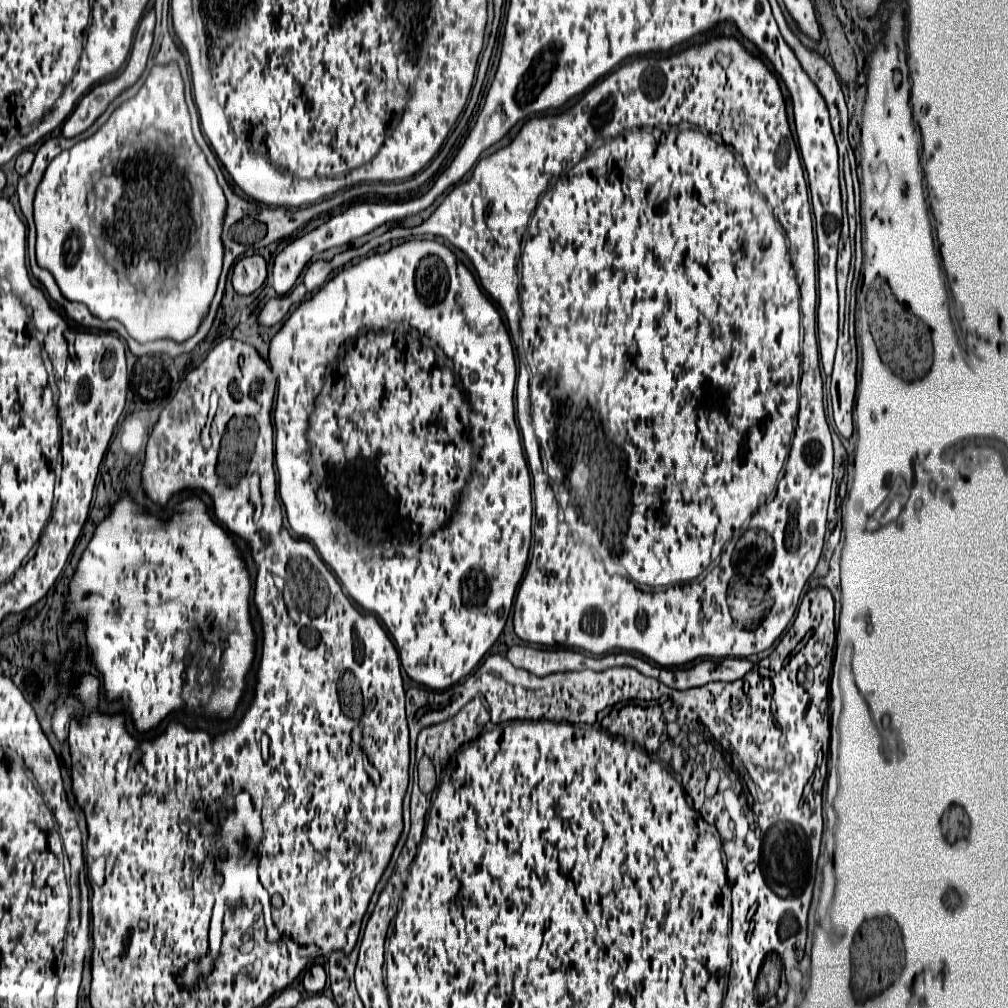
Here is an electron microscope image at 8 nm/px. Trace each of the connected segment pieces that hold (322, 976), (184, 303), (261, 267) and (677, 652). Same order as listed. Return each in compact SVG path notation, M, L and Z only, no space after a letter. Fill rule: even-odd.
M313 964L307 968L305 972L305 978L303 978L303 986L309 994L317 994L325 988L325 980L327 980L327 974L325 974L325 968L321 964Z
M177 62L155 64L141 90L133 98L125 100L119 108L115 108L109 120L93 136L89 136L87 140L79 140L69 150L63 150L47 166L33 202L33 218L37 228L37 264L51 270L55 282L59 284L59 290L67 300L85 304L89 312L103 322L111 318L119 320L123 326L127 326L127 332L133 340L145 344L169 338L181 344L195 336L199 324L203 322L203 316L207 316L209 312L211 300L217 290L223 266L221 230L225 210L225 194L191 132L191 116L185 104L179 66ZM149 126L159 126L159 130L165 132L171 142L175 142L175 148L183 146L187 152L187 162L185 158L175 158L175 164L163 164L165 158L153 158L149 152L145 152L145 148L137 148L137 140L127 140L127 134L139 134Z
M245 256L233 268L233 288L237 294L253 294L267 278L267 262L263 256Z
M713 36L713 38L709 38L709 40L707 40L707 42L703 42L703 44L699 44L699 46L697 46L697 44L695 44L695 46L689 46L689 48L685 48L685 50L681 50L681 52L677 52L677 54L671 54L671 56L667 56L667 58L655 58L655 56L641 56L641 58L635 58L635 60L631 60L631 62L627 62L627 64L623 64L623 66L619 66L619 68L617 68L617 70L613 70L613 72L611 72L611 74L609 74L609 76L607 76L607 78L605 78L605 80L601 80L601 82L599 82L599 84L595 84L595 86L591 86L591 88L589 88L589 90L587 90L587 92L585 92L585 94L583 94L583 96L581 96L581 98L579 98L579 100L577 100L577 102L575 102L575 104L573 104L573 106L569 106L569 108L567 108L567 110L563 110L563 112L559 112L559 114L549 114L549 116L535 116L535 118L531 118L531 120L527 120L527 122L525 122L525 124L523 124L523 126L521 126L521 130L519 130L519 134L517 134L517 136L515 136L515 138L513 138L513 142L511 142L511 144L509 144L509 146L505 146L505 148L501 148L501 150L497 150L497 152L495 152L495 154L491 154L491 156L487 156L487 158L483 158L483 160L479 160L479 162L477 162L477 166L475 166L475 170L473 170L473 174L471 174L471 178L469 178L469 180L465 180L465 182L461 182L461 184L457 184L457 186L455 186L455 188L453 188L453 190L451 190L451 192L449 192L449 194L447 194L447 196L445 196L445 200L443 200L443 202L441 202L441 204L439 204L439 208L437 208L437 210L435 210L435 212L433 212L433 216L431 216L431 218L429 218L429 220L425 220L425 222L423 222L423 224L421 224L421 226L417 226L417 228L393 228L393 230L389 230L389 232L385 232L385 234L383 234L383 236L379 236L379 238L373 238L373 240L369 240L369 242L367 242L367 244L365 244L365 246L361 246L361 248L353 248L353 250L345 250L345 252L341 252L341 254L337 254L337 256L335 256L335 258L333 258L333 260L331 260L331 262L325 262L325 260L317 260L317 262L313 262L313 264L311 264L311 266L309 266L309 268L307 268L307 272L305 272L305 274L303 274L303 282L299 282L299 284L297 284L297 286L295 286L295 288L293 288L293 292L291 292L291 294L289 294L289 296L281 296L281 298L275 298L275 300L269 300L269 302L267 302L267 304L265 304L265 308L263 308L263 310L261 310L261 316L259 316L259 322L261 322L261 324L265 324L265 326L275 326L275 324L279 324L279 322L281 322L281 320L283 320L283 318L285 318L285 314L287 314L287 312L289 312L289 306L291 306L291 304L295 304L295 302L301 302L301 300L303 300L303 298L305 298L305 296L307 296L307 294L313 294L313 292L317 292L317 290L319 290L319 288L321 288L321 286L323 286L323 284L325 284L325 282L327 282L327 280L329 280L329 274L331 274L331 272L333 272L333 270L337 270L337 268L343 268L343 266L345 266L345 264L347 264L347 262L351 262L351 260L353 260L353 258L361 258L361 256L365 256L365 254L367 254L367 252L371 252L371 250L373 250L373 248L377 248L377 246L379 246L379 244L383 244L383 242L389 242L389 240L405 240L405 238L413 238L413 236L423 236L423 234L431 234L431 236L439 236L439 238L443 238L443 240L447 240L447 242L451 242L451 244L453 244L453 246L455 246L455 248L459 248L459 250L461 250L461 252L465 252L465 254L467 254L467 258L469 258L469 260L471 260L471 264L473 264L473 266L475 266L475 270L476 270L476 272L477 272L477 275L478 275L478 278L479 278L479 282L480 282L480 285L481 285L481 286L482 286L482 288L484 288L484 291L485 291L485 292L486 292L486 293L487 293L487 294L488 294L488 295L489 295L489 297L490 297L490 298L491 298L491 299L493 299L493 300L494 300L494 301L495 301L495 303L496 303L496 304L499 304L499 306L500 306L500 307L501 307L501 310L502 310L502 312L503 312L503 313L504 313L504 314L505 314L505 317L506 317L506 319L508 319L508 323L509 323L509 333L510 333L510 336L511 336L511 340L512 340L512 342L513 342L513 344L514 344L514 346L515 346L515 351L516 351L516 353L517 353L517 357L518 357L518 374L519 374L519 368L520 368L520 366L521 366L521 367L525 367L525 368L527 368L527 372L528 372L528 374L530 374L530 375L531 375L531 378L529 378L529 380L527 380L527 392L525 392L525 390L523 390L523 392L521 392L521 394L519 394L519 396L517 396L517 418L519 418L519 428L521 428L521 436L523 436L523 446L525 446L525 454L527 454L527 464L529 464L529 470L531 470L531 476L532 476L532 482L533 482L533 493L534 493L534 507L535 507L535 524L533 524L533 558L531 558L531 562L529 562L529 566L527 566L527 570L525 570L525 576L523 576L523 580L521 580L521 584L519 584L519 592L517 592L517 598L515 598L515 606L513 606L513 626L515 626L515 634L517 634L517 636L519 636L519 638L521 638L521 640L523 640L523 642L529 642L529 644L539 644L539 646L547 646L547 648L559 648L559 646L561 646L561 648L577 648L577 650L587 650L587 652L591 652L591 654L595 654L595 656L603 656L603 654L605 654L605 652L609 652L609 650L613 650L613 648L621 648L621 650L625 650L625 652L637 652L637 654L643 654L643 656L645 656L645 658L649 658L649 660L653 660L653 662L657 662L657 664L659 664L659 666L663 666L663 668L671 668L671 666L683 666L683 664L689 664L689 662L693 662L693 660L699 660L699 658L729 658L729 656L735 656L735 658L747 658L747 656L753 656L753 654L759 654L759 652L763 652L763 650L767 650L767 648L769 648L769 646L771 646L771 644L773 644L773 642L775 642L775 640L777 640L777 638L779 638L779 636L781 636L781 632L783 632L783 630L785 630L785 628L787 628L787 624L789 624L789 623L790 623L790 621L791 621L791 620L792 620L792 618L793 618L793 617L794 617L794 615L795 615L795 612L796 612L796 611L797 611L797 608L798 608L798 607L797 607L797 606L798 606L798 605L799 605L799 596L801 596L801 595L802 595L802 593L803 593L803 590L804 590L804 587L805 587L805 586L806 586L806 584L807 584L807 582L808 582L808 579L809 579L809 576L811 576L811 574L813 574L813 570L815 570L815 566L817 566L817 560L819 560L819 556L821 556L821 548L823 548L823 545L824 545L824 538L825 538L825 532L826 532L826 530L827 530L827 510L828 510L828 504L829 504L829 499L830 499L830 493L831 493L831 487L832 487L832 483L833 483L833 466L834 466L834 451L833 451L833 442L832 442L832 436L831 436L831 430L830 430L830 427L829 427L829 424L828 424L828 423L827 423L827 419L829 419L829 418L831 418L831 417L833 417L833 410L832 410L832 406L831 406L831 400L830 400L830 395L829 395L829 393L828 393L828 392L829 392L829 391L823 391L823 386L824 386L824 382L823 382L823 380L822 380L822 377L821 377L821 376L822 376L822 375L823 375L823 373L821 373L821 371L820 371L820 368L819 368L819 345L818 345L818 344L817 344L817 332L816 332L816 327L817 327L817 323L816 323L816 316L817 316L817 305L818 305L818 306L819 306L819 304L818 304L818 303L817 303L817 301L818 301L818 298L819 298L819 282L818 282L818 295L817 295L817 291L816 291L816 290L817 290L817 266L818 266L818 274L819 274L819 258L818 258L818 262L817 262L817 240L815 240L815 235L814 235L814 228L815 228L815 227L816 227L816 226L817 226L817 222L815 222L815 214L813 214L813 204L811 204L811 196L809 196L809 194L808 194L808 185L807 185L807 182L806 182L806 179L805 179L805 176L804 176L804 168L803 168L803 164L802 164L802 159L801 159L801 156L799 156L799 150L797 150L797 144L795 144L795 140L791 140L791 130L789 130L789 122L787 122L787 110L785 110L785 98L783 98L783 92L781 92L781 86L779 86L779 80L777 80L777 76L775 76L775 74L773 74L773 72L771 72L771 70L769 70L769 66L767 66L767 64L765 64L765 60L763 60L763 58L761 58L761 56L755 56L755 54L751 54L751 52L749 52L749 50L747 50L747 48L745 48L745 46L743 46L743 44L741 44L741 42L739 42L739 38L735 38L735 36ZM717 52L723 52L723 54L731 54L731 56L733 56L733 62L731 62L731 64L729 64L729 68L723 68L723 66L721 66L721 64L719 64L719 62L717 62L717 60L715 60L715 54L717 54ZM519 250L521 250L521 266L523 266L523 270L521 270L521 288L519 288L519 272L517 272L517 264L519 264ZM539 412L541 412L541 416L543 416L543 414L545 414L545 424L535 424L535 414L539 414ZM564 479L565 479L565 480L577 480L577 486L573 486L573 488L569 488L569 492L571 492L571 500L573 500L573 502L577 502L577 506L579 506L579 508L585 508L585 518L591 518L591 522L595 522L595 524L597 524L597 528L599 528L599 534L603 534L603 536L611 536L611 538L609 538L609 540L613 540L613 544L621 544L621 552L619 552L619 560L617 560L617 558L613 558L613 556L607 556L607 558L603 558L603 560L595 560L595 556L597 556L597 554L595 554L595 552L591 552L591 550L589 550L589 546L585 546L585 544L581 544L581 542L579 542L579 534L585 534L585 526L583 526L583 524L581 524L581 522L579 522L579 520L577 520L577 514L575 514L575 510L573 510L573 506L571 506L571 504L569 504L569 492L568 492L568 490L567 490L567 489L566 489L566 487L565 487L565 485L564 485ZM749 518L751 518L751 522L749 522L749 526L751 526L751 528L763 528L763 530L767 530L767 532L769 532L769 534L771 534L771 536L773 536L773 540L775 540L775 552L773 552L773 562L771 562L771 566L769 566L769 568L767 568L767 570L765 570L765 578L769 578L769 582L771 582L771 590L773 590L773 596L775 596L775 604L773 604L773 608L771 608L771 612L769 612L769 616L767 616L767 618L765 618L765 620L763 620L763 622L761 622L761 626L759 626L759 628L757 628L757 630L753 630L753 636L751 636L751 640L745 640L745 630L737 630L737 628L735 628L735 626L733 626L733 618L731 618L731 614L729 614L729 606L727 606L727 601L726 601L726 599L727 599L727 590L728 590L728 588L729 588L729 584L730 584L730 581L731 581L731 579L732 579L732 578L733 578L733 577L732 577L732 576L733 576L733 575L734 575L734 574L735 574L735 570L734 570L734 568L733 568L733 563L732 563L732 555L733 555L733 552L734 552L734 549L735 549L735 544L736 544L736 543L737 543L737 540L738 540L738 539L739 539L739 538L740 538L740 536L741 536L741 535L739 535L739 534L737 534L737 535L735 535L735 536L733 536L733 532L735 532L735 530L741 530L741 526L743 526L743 524L745 524L745 522L747 522L747 520L749 520ZM717 556L721 556L721 560L719 560L719 564L715 564L715 568L713 568L713 570L711 570L711 576L707 576L707 580L697 580L697 578L699 578L699 576L701 576L701 574L703 574L703 570L707 570L707 568L709 568L709 564L711 564L711 562L715 562L715 560L717 560Z

